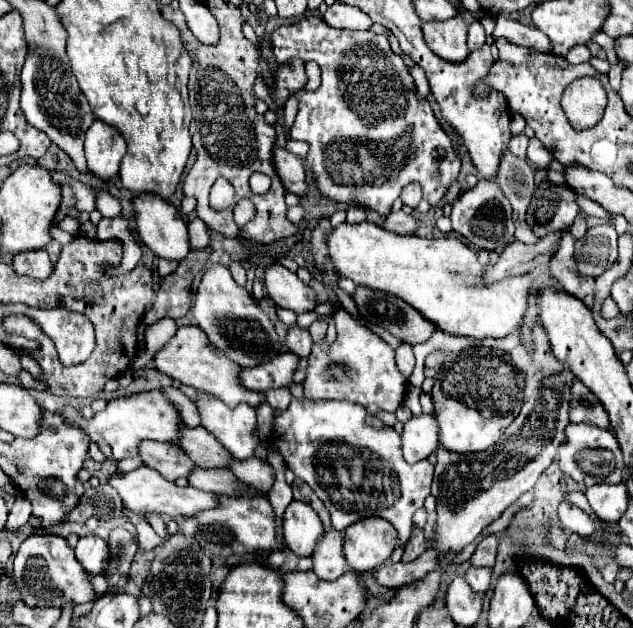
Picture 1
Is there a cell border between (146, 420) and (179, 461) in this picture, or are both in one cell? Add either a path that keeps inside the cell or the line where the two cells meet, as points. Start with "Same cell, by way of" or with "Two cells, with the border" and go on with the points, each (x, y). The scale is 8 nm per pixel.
Two cells, with the border (137, 456), (138, 445), (140, 445), (142, 441), (150, 440), (176, 443)

